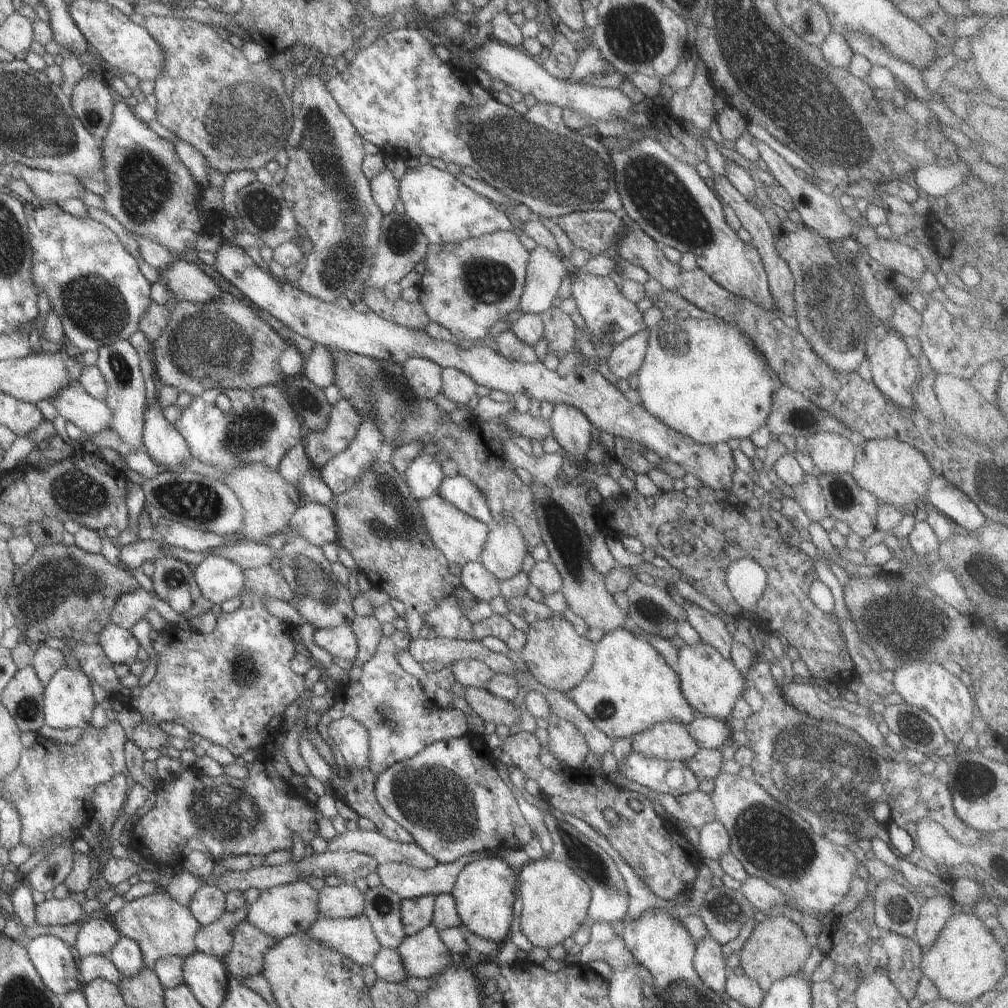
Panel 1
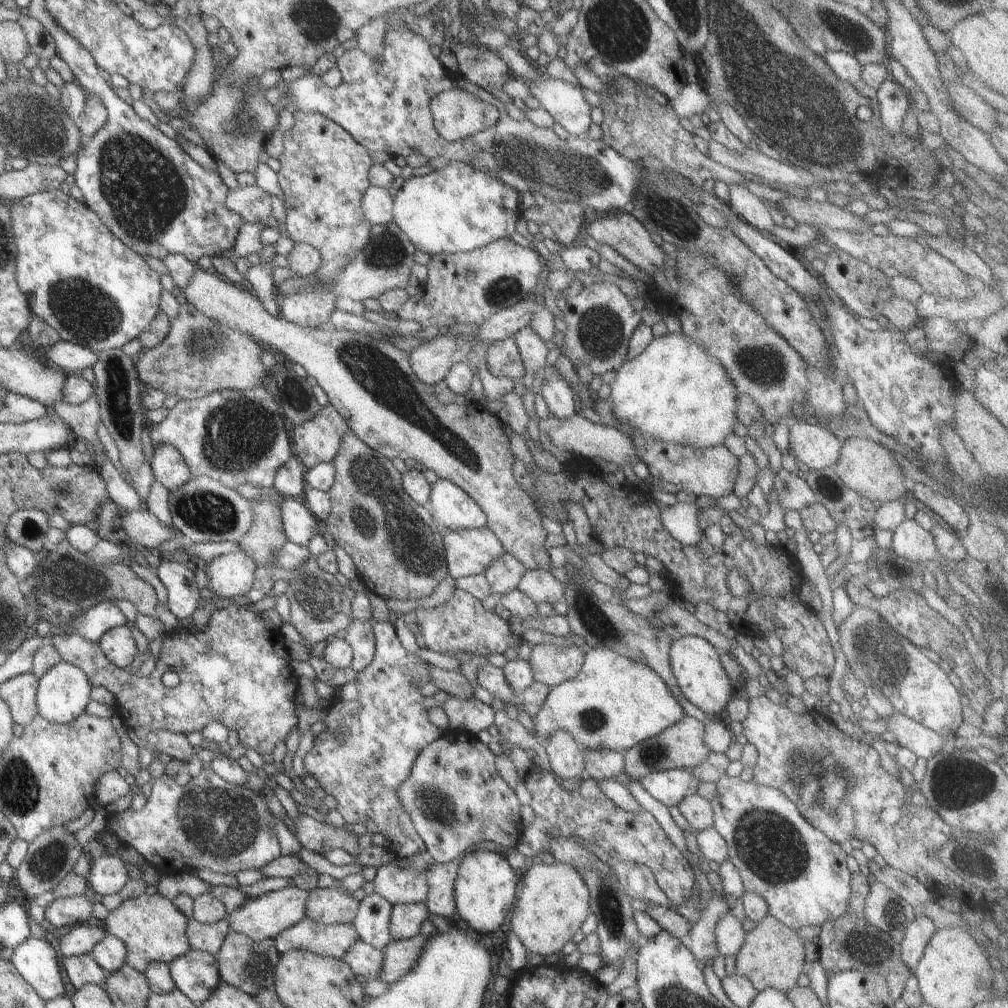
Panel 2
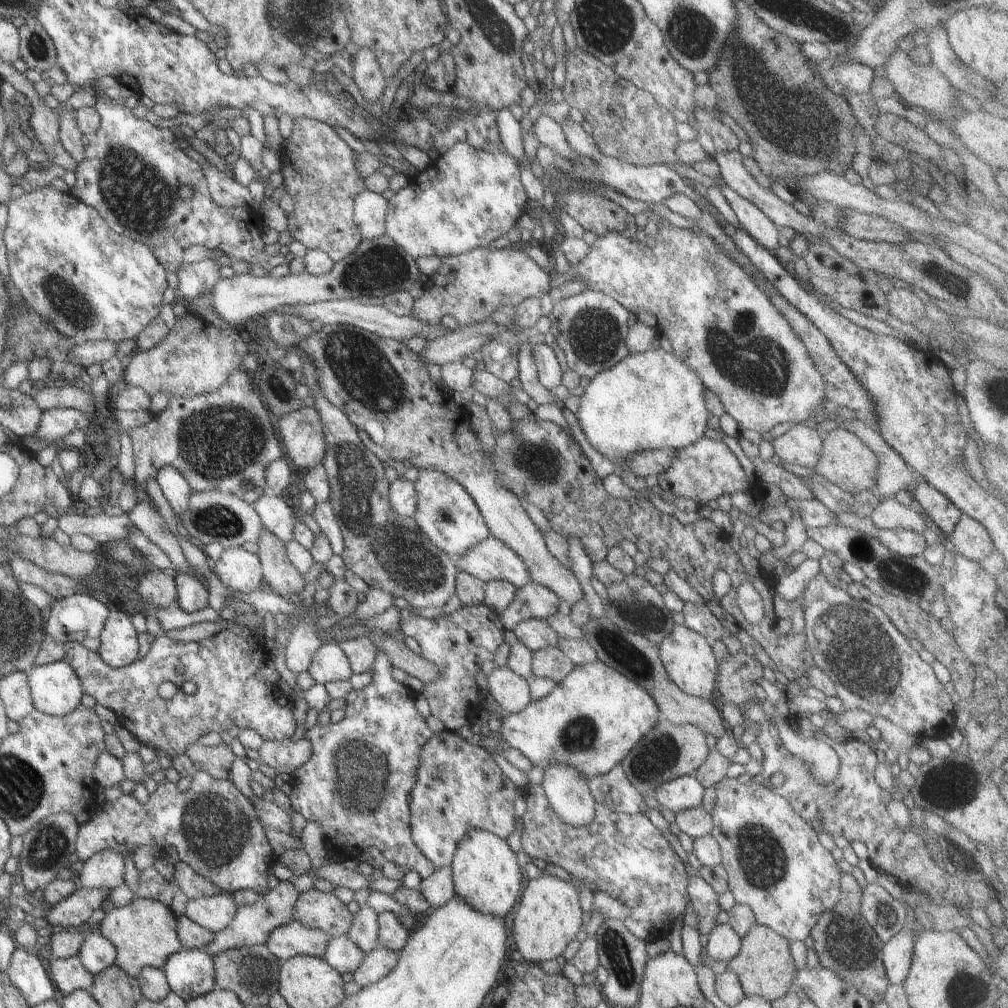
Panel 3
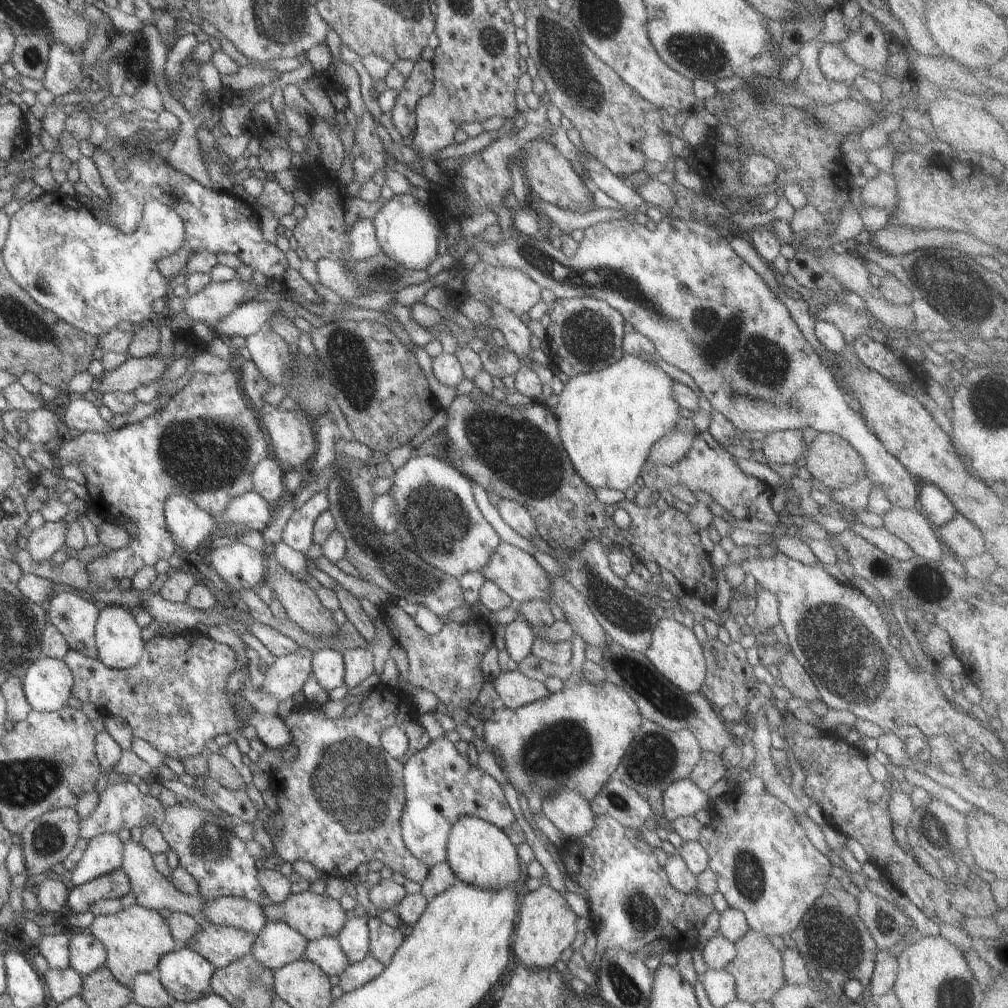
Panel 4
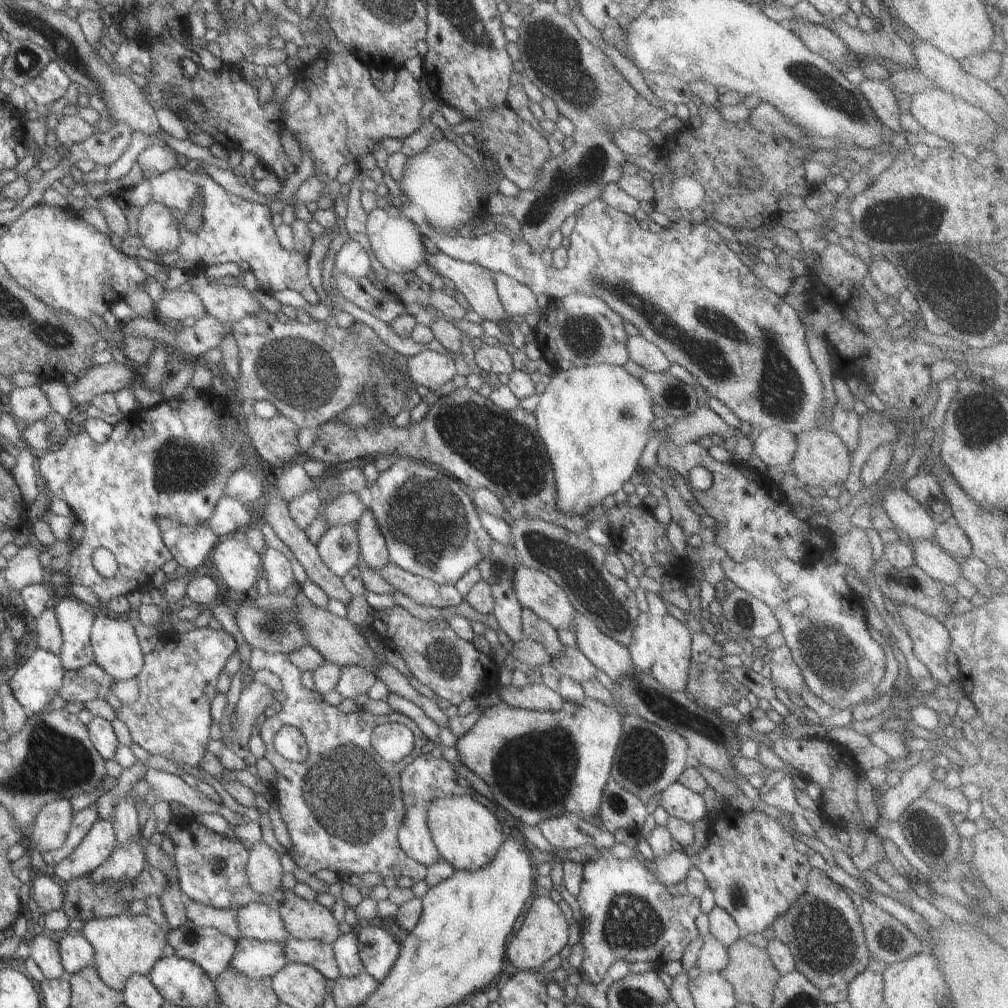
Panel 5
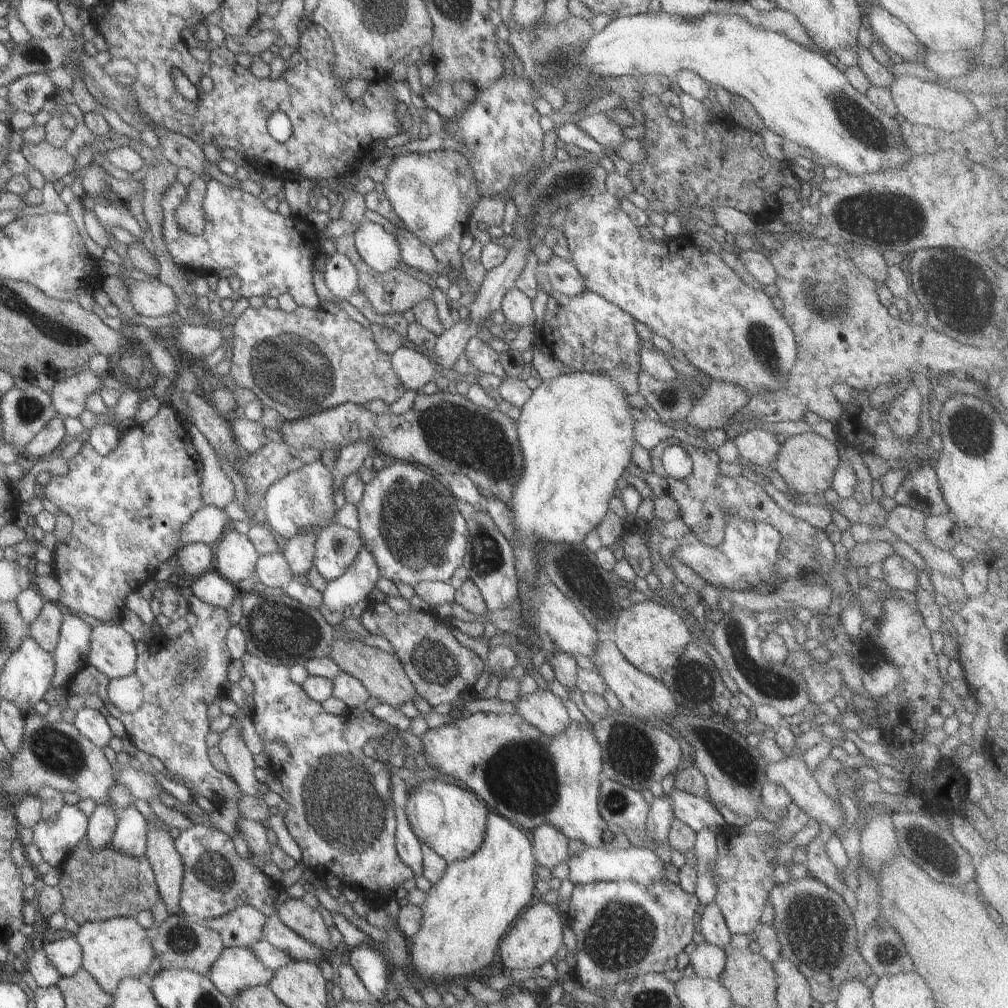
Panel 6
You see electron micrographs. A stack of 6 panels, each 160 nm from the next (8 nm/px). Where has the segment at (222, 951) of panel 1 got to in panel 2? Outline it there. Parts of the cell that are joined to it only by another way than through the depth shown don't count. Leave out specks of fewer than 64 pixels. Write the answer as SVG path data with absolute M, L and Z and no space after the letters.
M189 918L185 934L191 949L214 955L223 944L223 939L228 932L226 918L211 924L203 924Z

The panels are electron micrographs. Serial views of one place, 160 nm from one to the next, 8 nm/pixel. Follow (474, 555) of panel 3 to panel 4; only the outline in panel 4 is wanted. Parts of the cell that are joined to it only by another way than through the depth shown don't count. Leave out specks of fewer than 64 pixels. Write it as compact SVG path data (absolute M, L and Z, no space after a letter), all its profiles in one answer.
M500 542L493 550L493 554L489 556L487 564L483 568L478 569L485 581L489 580L494 583L501 592L505 592L512 605L527 602L527 600L541 600L541 602L549 601L549 586L551 586L551 577L530 554L523 552L518 547Z

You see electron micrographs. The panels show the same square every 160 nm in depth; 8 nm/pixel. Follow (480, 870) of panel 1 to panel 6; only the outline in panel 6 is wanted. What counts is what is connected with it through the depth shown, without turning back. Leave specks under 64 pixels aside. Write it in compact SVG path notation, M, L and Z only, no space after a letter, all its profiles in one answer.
M430 778L414 782L405 795L403 812L411 834L445 863L469 858L481 846L487 809L468 789L456 782Z

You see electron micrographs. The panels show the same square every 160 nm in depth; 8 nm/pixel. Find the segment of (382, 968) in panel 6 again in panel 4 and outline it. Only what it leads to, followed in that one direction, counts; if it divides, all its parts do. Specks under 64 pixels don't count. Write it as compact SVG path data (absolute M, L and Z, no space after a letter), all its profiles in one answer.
M373 912L367 922L369 938L367 955L379 960L383 966L387 965L400 946L400 942L404 940L400 928L390 928L380 920L377 912Z

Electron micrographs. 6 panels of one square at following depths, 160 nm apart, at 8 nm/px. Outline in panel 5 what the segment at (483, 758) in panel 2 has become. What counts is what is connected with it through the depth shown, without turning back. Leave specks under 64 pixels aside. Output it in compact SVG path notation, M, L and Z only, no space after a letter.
M420 753L415 760L411 760L411 762L403 768L399 776L399 790L405 816L396 833L397 845L405 856L415 860L417 864L421 864L426 868L429 864L435 863L435 860L439 859L439 854L437 850L435 850L433 842L431 842L429 832L427 832L425 812L427 812L429 802L431 802L433 798L443 796L463 796L463 794L470 796L474 790L467 780L464 780L451 770L450 764L446 762L443 757L433 758L429 753Z

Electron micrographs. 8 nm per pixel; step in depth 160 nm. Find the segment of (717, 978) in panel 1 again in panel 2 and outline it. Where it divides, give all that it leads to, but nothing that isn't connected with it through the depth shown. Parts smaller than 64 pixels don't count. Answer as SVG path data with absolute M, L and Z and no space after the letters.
M714 890L705 902L697 921L686 934L684 943L696 958L698 965L715 958L718 952L715 946L714 926L716 920L727 910L728 904Z

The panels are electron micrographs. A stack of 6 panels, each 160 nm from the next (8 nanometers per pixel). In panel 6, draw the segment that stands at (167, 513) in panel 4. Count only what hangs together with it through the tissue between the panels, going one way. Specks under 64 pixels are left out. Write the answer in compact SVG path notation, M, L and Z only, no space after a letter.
M203 543L185 544L177 550L175 559L185 574L196 578L213 568L212 548Z

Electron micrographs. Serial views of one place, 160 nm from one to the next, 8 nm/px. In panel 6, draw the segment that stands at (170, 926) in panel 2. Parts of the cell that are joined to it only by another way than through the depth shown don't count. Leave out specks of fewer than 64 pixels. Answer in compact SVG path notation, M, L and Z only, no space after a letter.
M115 917L90 921L78 926L74 940L81 948L81 969L87 972L106 994L113 995L119 980L126 977L144 978L155 952L150 935L133 917Z

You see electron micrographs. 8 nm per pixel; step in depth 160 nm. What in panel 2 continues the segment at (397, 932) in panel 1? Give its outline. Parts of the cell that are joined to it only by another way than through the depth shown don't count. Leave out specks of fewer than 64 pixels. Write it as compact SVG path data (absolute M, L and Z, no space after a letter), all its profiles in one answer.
M377 893L365 895L351 923L361 942L376 949L382 949L392 940L389 932L389 919L392 904Z

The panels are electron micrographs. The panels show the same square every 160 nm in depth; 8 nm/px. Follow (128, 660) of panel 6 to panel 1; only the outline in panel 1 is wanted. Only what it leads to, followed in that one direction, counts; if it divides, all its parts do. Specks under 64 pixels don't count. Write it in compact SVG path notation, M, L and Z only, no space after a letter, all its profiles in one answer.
M110 622L98 633L98 647L111 664L130 665L136 660L139 643L131 635L130 629L124 629Z

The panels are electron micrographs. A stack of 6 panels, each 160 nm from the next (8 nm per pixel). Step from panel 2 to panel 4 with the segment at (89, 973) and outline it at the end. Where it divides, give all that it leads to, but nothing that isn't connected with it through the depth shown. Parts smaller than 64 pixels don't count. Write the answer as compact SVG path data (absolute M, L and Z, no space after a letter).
M69 967L63 968L63 970L47 969L41 978L44 988L47 988L47 994L57 1005L67 998L80 994L81 977Z

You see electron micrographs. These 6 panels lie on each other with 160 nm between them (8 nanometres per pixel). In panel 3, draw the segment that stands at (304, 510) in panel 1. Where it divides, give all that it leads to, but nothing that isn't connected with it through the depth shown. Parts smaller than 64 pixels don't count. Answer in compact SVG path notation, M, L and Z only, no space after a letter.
M268 493L255 498L249 504L260 520L260 530L267 530L282 542L291 540L291 530L295 526L293 508L287 507L284 499Z

